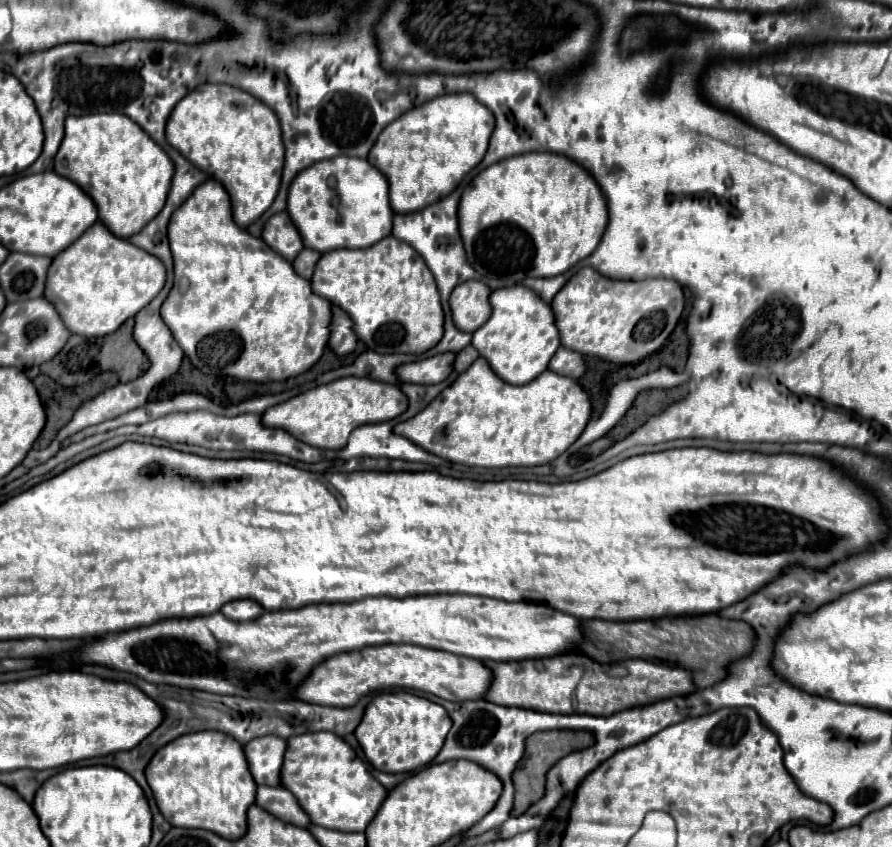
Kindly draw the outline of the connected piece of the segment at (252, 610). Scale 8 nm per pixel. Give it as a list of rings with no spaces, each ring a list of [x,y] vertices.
[[[234,600],[230,604],[224,604],[220,612],[230,620],[246,622],[246,620],[254,620],[256,616],[260,616],[264,608],[260,604],[254,604],[254,600]]]

